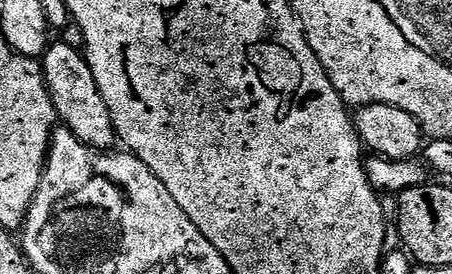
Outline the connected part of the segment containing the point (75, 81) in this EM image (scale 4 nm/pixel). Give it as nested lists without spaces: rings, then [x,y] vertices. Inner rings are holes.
[[[64,43],[50,44],[45,50],[40,67],[45,73],[45,84],[53,96],[53,104],[64,128],[69,129],[84,145],[90,145],[92,149],[112,150],[119,141],[116,127],[84,52]]]

